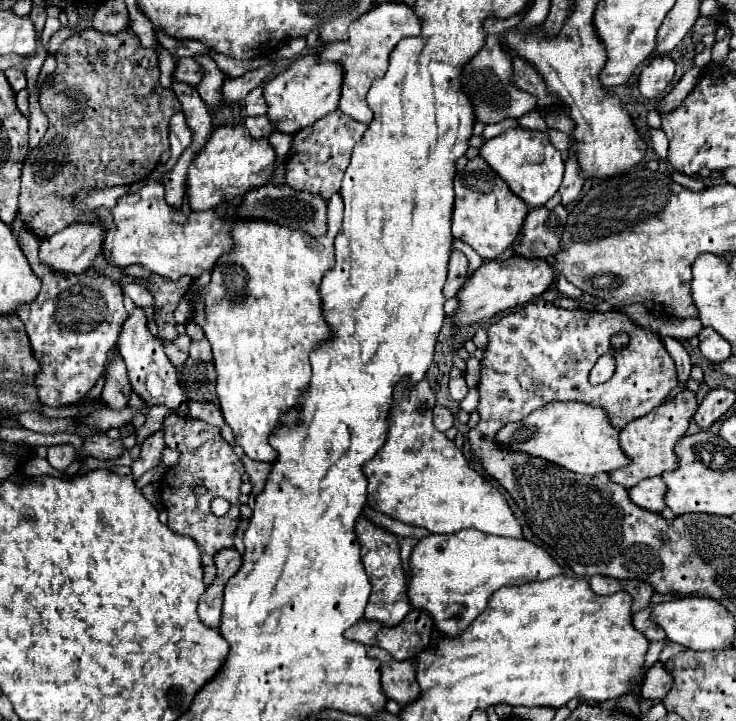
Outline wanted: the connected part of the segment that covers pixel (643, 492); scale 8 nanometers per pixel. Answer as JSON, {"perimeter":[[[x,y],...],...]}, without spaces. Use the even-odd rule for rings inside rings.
{"perimeter":[[[651,477],[651,479],[645,479],[641,483],[637,483],[631,491],[629,491],[629,497],[631,501],[637,505],[637,507],[643,507],[651,513],[661,513],[665,503],[663,503],[663,497],[665,497],[665,483],[661,477]]]}

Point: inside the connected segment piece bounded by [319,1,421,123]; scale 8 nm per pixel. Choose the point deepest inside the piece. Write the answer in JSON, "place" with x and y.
{"place":[364,56]}

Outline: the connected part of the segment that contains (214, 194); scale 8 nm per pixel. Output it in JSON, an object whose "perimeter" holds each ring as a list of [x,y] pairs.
{"perimeter":[[[243,125],[219,127],[211,133],[203,151],[197,153],[189,165],[189,207],[191,211],[209,211],[219,205],[221,199],[241,197],[247,191],[269,183],[275,169],[275,151],[267,139],[253,139]]]}

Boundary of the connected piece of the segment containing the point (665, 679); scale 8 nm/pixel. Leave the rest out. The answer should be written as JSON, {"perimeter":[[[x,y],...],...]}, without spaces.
{"perimeter":[[[655,663],[643,681],[641,687],[641,697],[643,699],[663,699],[667,695],[667,691],[671,689],[671,675],[663,669],[663,663]]]}

